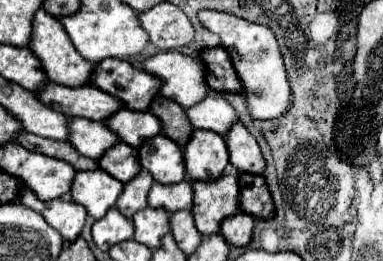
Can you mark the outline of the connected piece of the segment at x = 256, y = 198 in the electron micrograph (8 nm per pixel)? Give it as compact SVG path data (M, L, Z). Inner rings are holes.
M238 175L240 211L254 219L274 219L274 201L262 175Z

